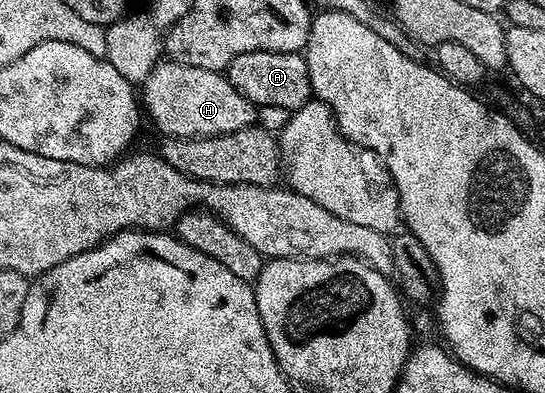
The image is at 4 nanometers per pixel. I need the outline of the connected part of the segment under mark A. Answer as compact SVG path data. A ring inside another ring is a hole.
M245 51L245 55L237 55L227 64L225 76L238 93L257 107L285 107L294 111L313 97L307 58L302 52Z

